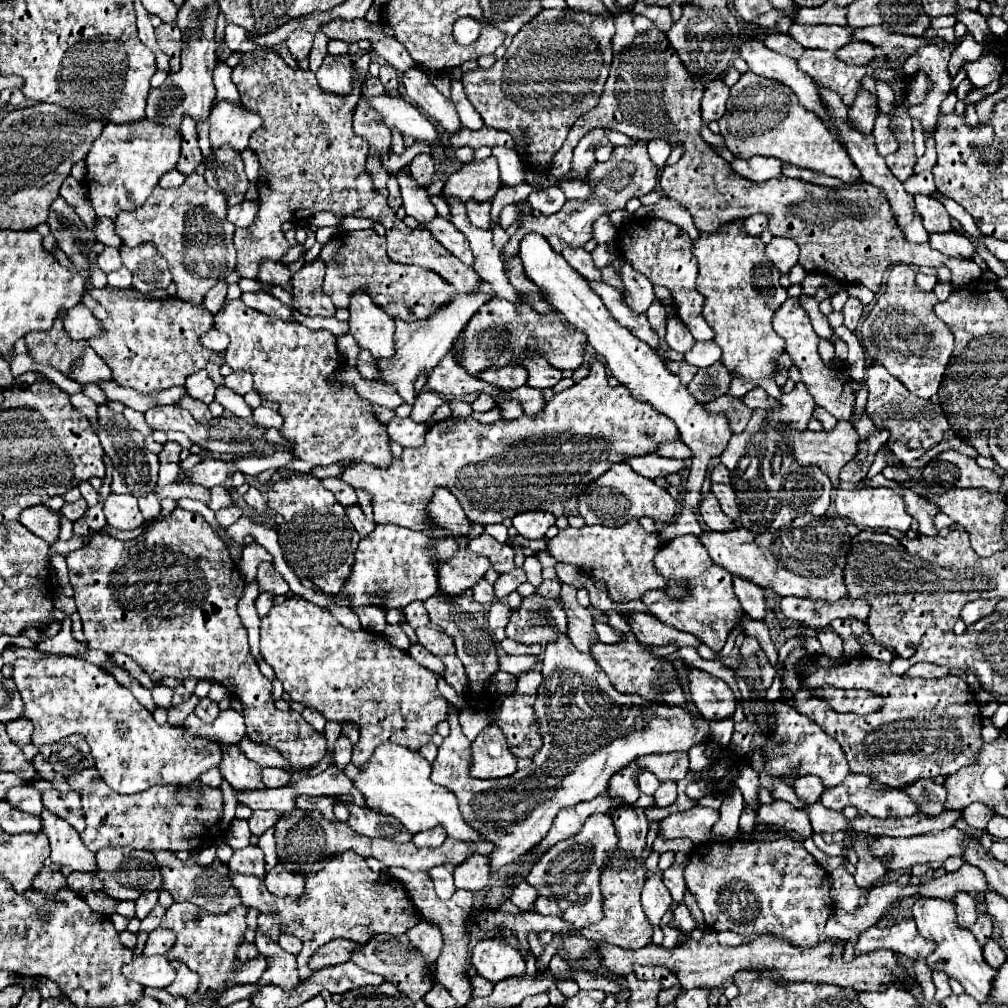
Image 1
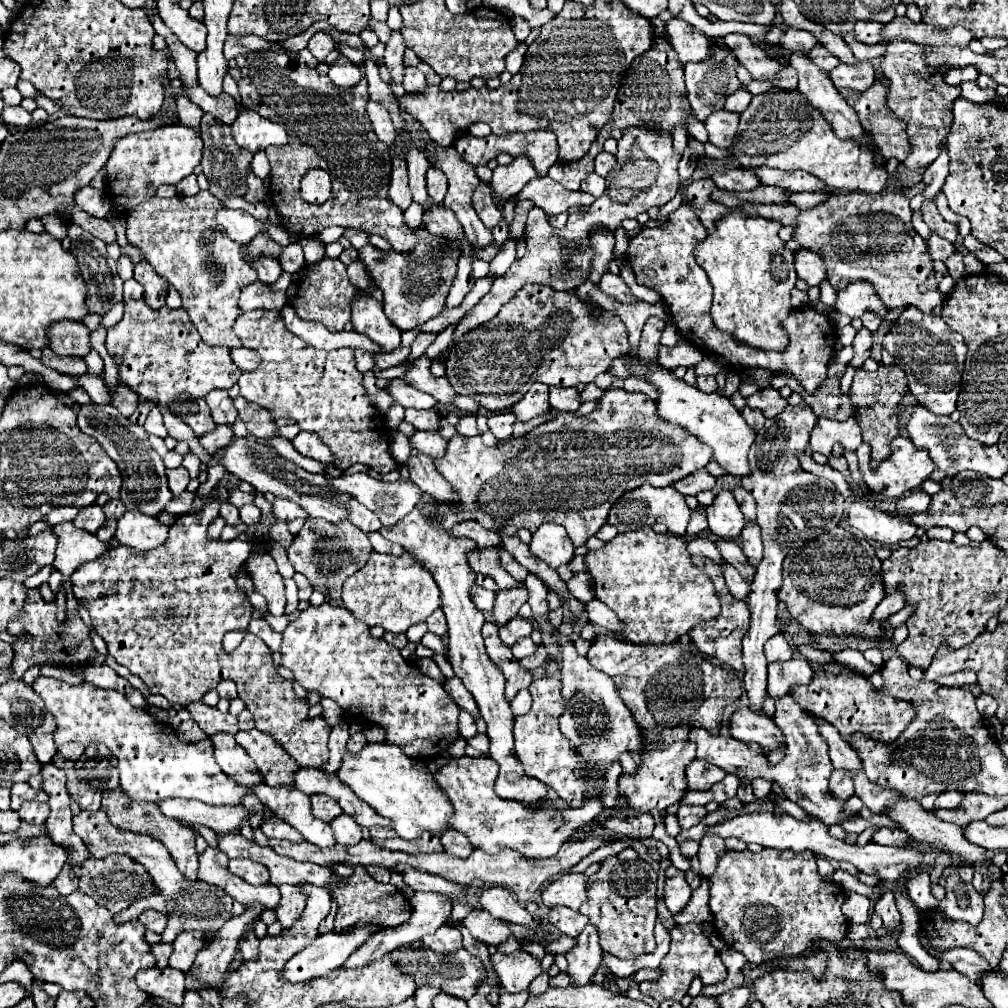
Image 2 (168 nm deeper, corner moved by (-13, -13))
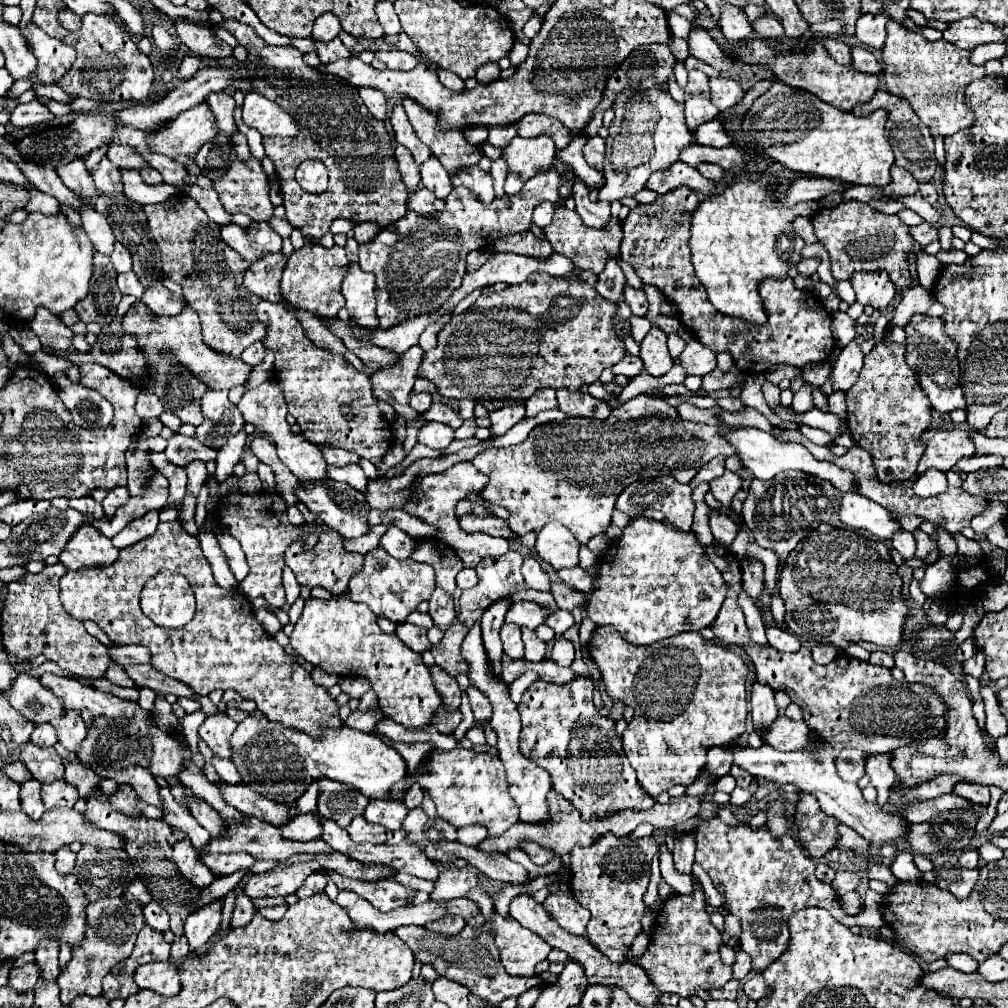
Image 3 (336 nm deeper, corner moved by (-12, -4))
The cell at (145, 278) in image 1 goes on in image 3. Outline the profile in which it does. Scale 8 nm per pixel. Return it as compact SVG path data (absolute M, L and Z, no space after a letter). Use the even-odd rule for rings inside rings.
M159 277L159 279L153 279L149 289L143 293L143 303L157 315L177 315L183 309L185 299L177 299L163 285L163 277Z

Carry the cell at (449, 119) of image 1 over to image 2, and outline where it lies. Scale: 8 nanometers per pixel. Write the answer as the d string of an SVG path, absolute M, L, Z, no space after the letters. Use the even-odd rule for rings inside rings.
M404 68L404 78L402 78L402 86L406 92L416 92L416 90L424 90L426 86L426 78L418 68Z

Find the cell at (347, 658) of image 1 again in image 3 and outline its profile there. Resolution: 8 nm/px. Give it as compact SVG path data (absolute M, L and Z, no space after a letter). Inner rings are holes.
M309 597L289 635L289 645L295 649L297 657L325 673L365 677L377 693L381 711L407 729L431 725L435 711L443 705L421 655L411 651L395 635L385 635L365 603L355 603L347 597L331 597L327 601Z

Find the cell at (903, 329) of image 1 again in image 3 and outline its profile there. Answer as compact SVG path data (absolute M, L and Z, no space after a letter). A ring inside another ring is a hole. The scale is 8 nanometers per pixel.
M913 315L911 321L903 327L907 333L905 339L905 361L915 371L921 391L929 397L931 407L939 413L951 413L953 409L965 409L965 397L959 383L959 359L957 343L945 333L945 323L939 317Z

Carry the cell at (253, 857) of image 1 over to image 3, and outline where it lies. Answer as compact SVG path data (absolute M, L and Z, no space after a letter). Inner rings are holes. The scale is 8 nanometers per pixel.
M207 853L201 859L215 875L231 875L235 871L249 869L255 857L249 853Z

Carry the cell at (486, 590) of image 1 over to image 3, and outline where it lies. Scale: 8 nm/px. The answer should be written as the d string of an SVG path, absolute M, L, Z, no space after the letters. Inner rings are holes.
M463 569L459 575L457 575L457 587L459 589L471 589L477 585L477 573L475 569Z

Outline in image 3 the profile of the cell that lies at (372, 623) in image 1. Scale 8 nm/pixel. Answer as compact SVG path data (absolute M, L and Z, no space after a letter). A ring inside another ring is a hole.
M399 623L395 635L413 651L421 653L425 649L429 649L429 641L427 641L427 631L411 625L411 623Z

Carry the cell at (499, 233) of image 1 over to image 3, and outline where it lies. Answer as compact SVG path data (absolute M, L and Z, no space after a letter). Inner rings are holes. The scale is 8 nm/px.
M508 173L504 189L508 195L515 195L518 193L524 185L524 181L516 173Z

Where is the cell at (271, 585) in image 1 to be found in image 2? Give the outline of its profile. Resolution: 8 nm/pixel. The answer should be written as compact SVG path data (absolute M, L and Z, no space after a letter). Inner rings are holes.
M268 550L254 552L246 560L246 570L254 582L254 590L266 598L268 610L274 616L284 614L286 596L284 596L284 580L276 570L276 562Z

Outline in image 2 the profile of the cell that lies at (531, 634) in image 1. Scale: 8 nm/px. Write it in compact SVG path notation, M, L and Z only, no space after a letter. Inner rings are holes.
M532 638L518 640L518 642L512 646L512 654L514 654L514 658L516 658L516 660L522 660L522 658L526 658L526 656L534 654L534 650L536 650L536 644L532 642Z

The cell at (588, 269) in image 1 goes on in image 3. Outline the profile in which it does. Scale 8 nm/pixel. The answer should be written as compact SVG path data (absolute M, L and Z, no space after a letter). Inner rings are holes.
M625 285L623 297L625 297L625 303L631 307L633 315L643 317L647 313L647 295L643 289L633 289L631 285Z

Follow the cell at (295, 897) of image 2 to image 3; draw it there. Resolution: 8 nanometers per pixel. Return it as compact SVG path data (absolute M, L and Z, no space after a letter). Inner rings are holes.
M315 873L310 874L307 877L307 881L297 889L297 899L303 899L303 897L311 897L311 895L315 895L315 893L319 893L319 891L323 891L325 889L325 885L327 885L327 875L315 875Z

